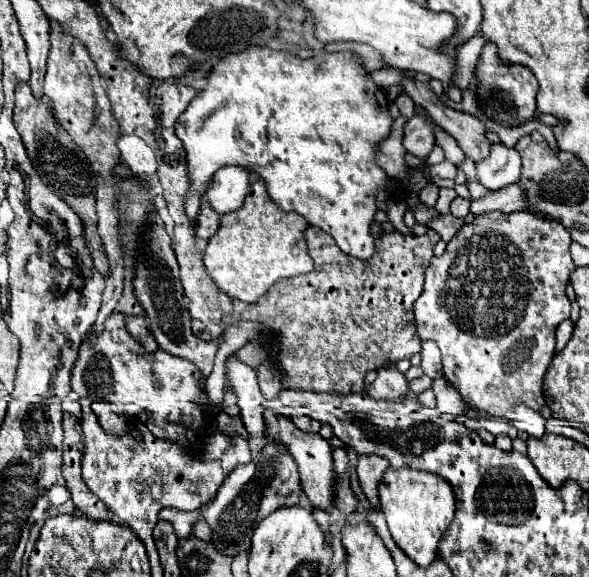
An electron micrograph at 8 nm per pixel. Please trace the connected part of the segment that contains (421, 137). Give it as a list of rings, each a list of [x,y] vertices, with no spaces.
[[[418,114],[404,126],[404,148],[420,160],[426,160],[434,148],[434,130]]]

